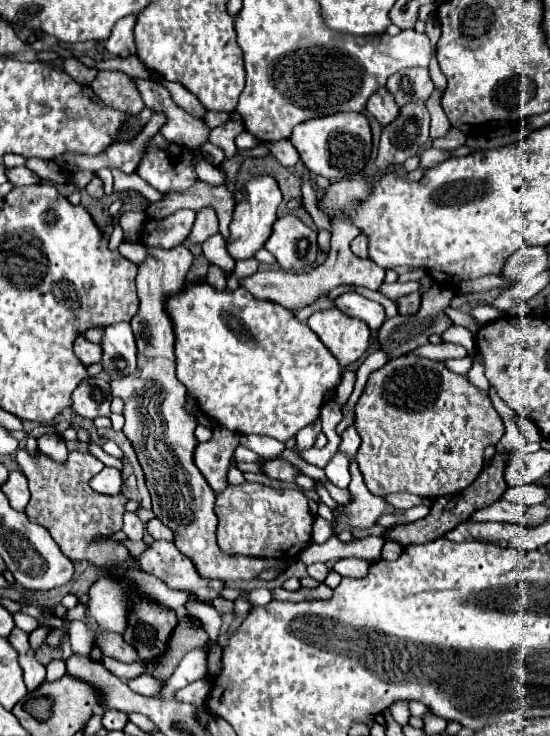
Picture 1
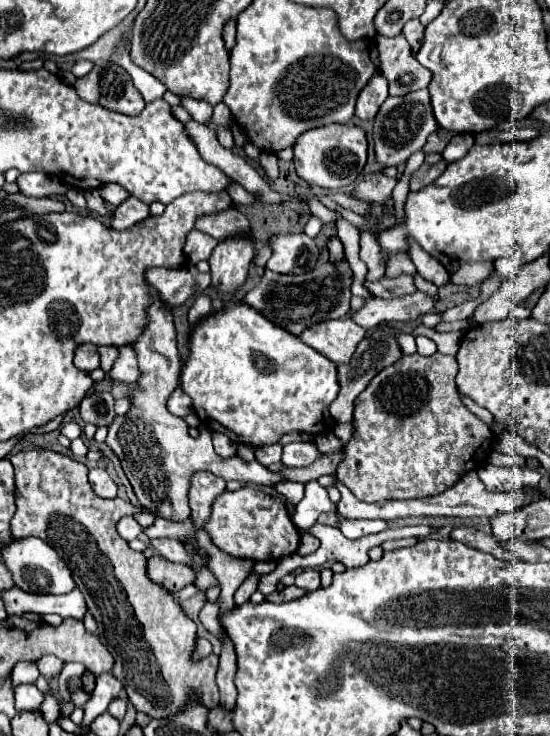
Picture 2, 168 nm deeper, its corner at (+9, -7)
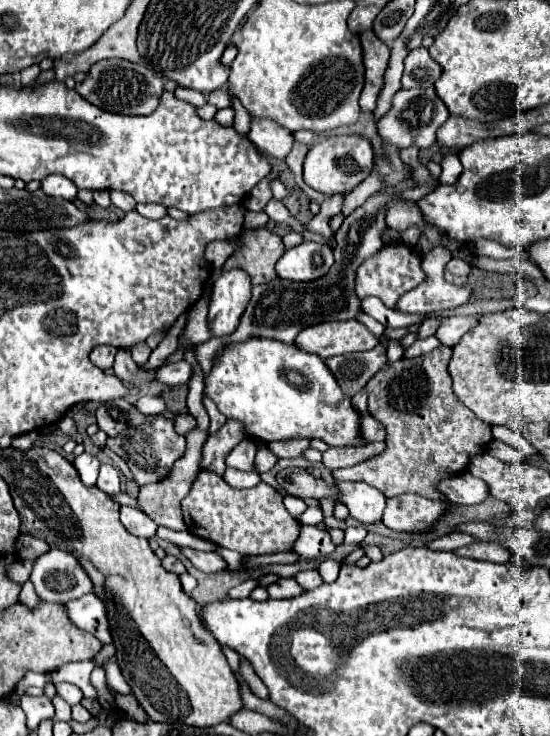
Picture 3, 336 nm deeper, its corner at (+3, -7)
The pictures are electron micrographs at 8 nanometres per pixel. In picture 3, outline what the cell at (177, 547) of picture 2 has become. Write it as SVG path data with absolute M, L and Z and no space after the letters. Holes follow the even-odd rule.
M182 548L182 554L200 570L200 572L222 572L226 562L214 552L200 552L194 548Z

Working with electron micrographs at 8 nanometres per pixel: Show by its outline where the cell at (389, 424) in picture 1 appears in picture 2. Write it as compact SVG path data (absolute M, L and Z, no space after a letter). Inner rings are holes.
M420 354L402 356L396 364L378 372L368 388L356 398L354 424L356 434L344 446L344 462L336 470L336 478L362 502L386 502L386 500L408 500L442 494L452 488L466 472L478 470L488 452L492 450L494 432L472 414L460 400L454 384L456 358L446 354L432 354L428 358Z

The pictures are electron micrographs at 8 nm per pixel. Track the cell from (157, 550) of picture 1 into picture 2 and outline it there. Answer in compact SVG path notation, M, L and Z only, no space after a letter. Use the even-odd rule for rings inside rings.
M154 554L150 560L148 560L148 576L164 586L164 588L170 588L174 594L184 588L186 584L194 584L194 570L190 566L180 566L180 564L172 564L168 562L166 558Z

